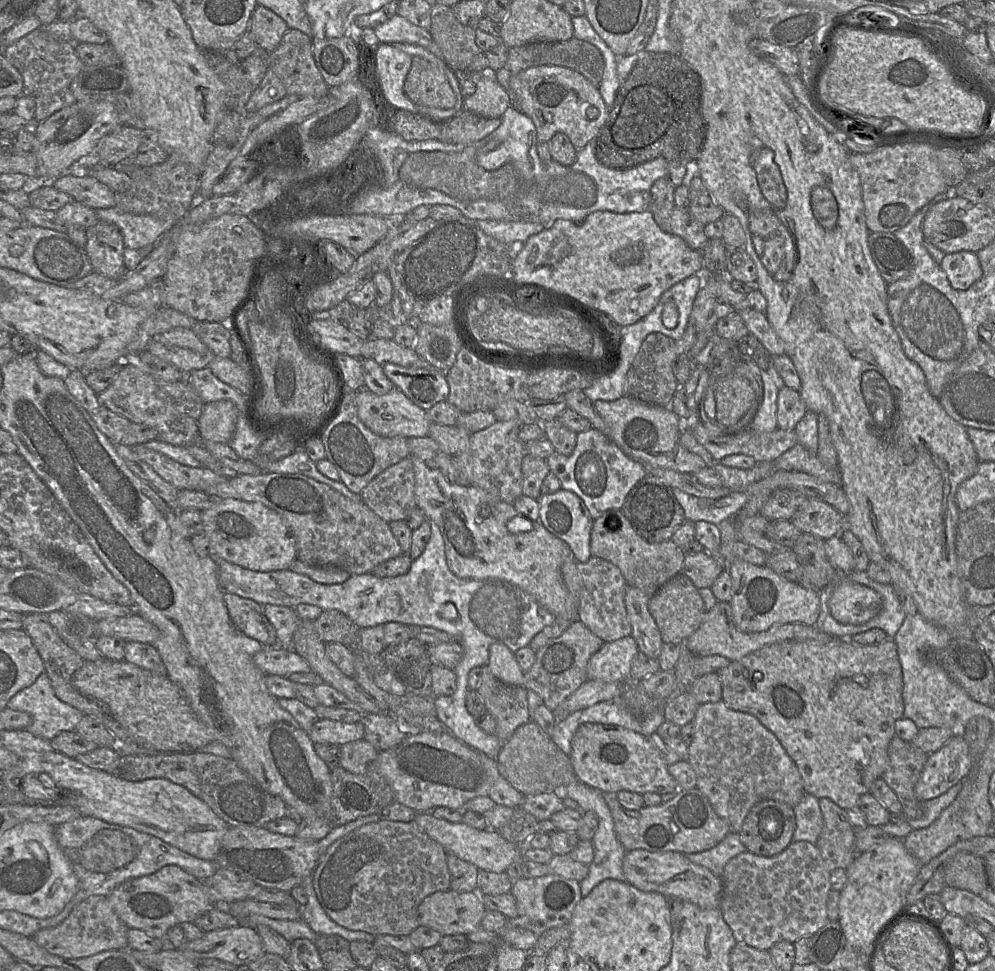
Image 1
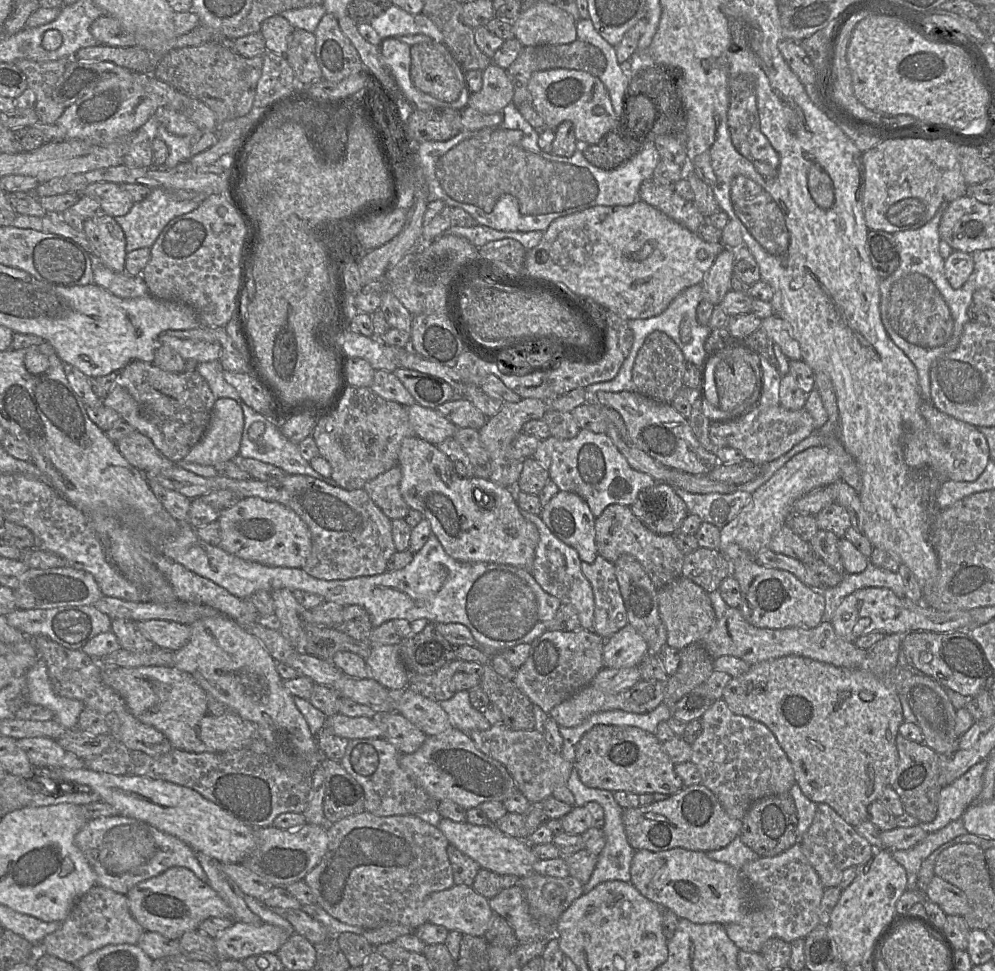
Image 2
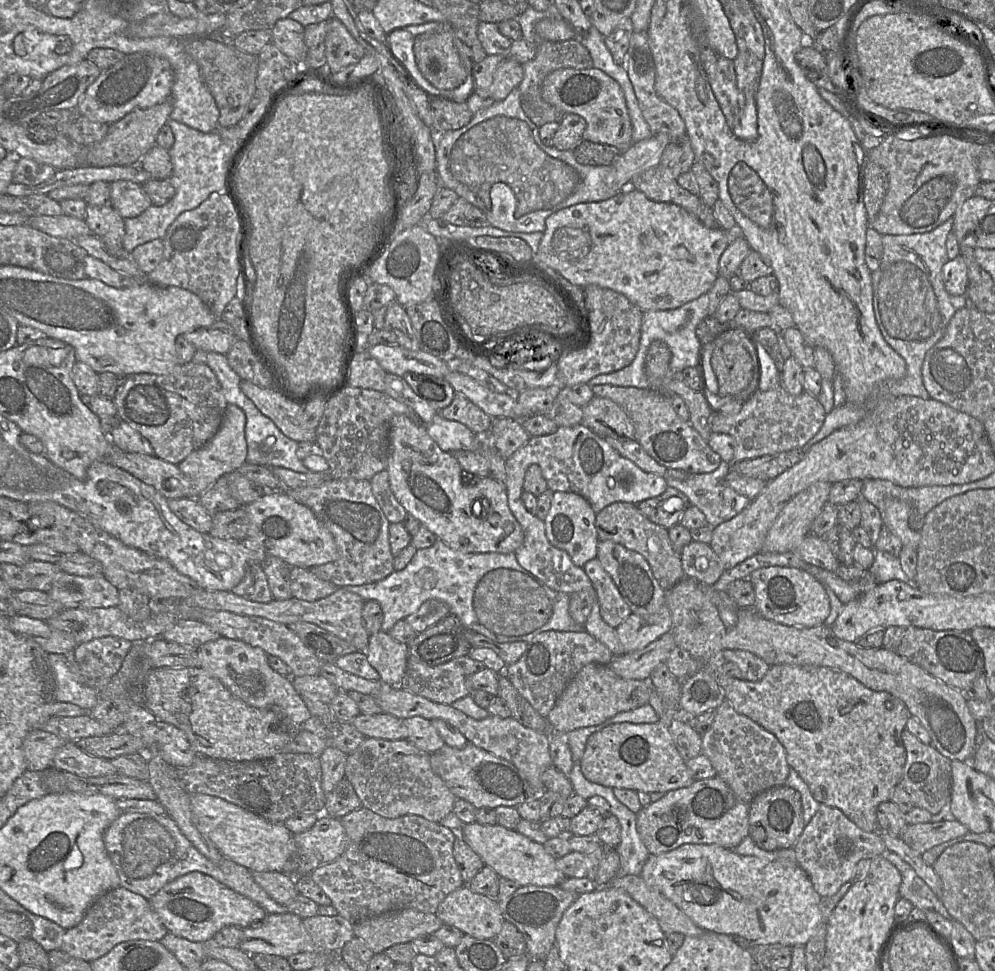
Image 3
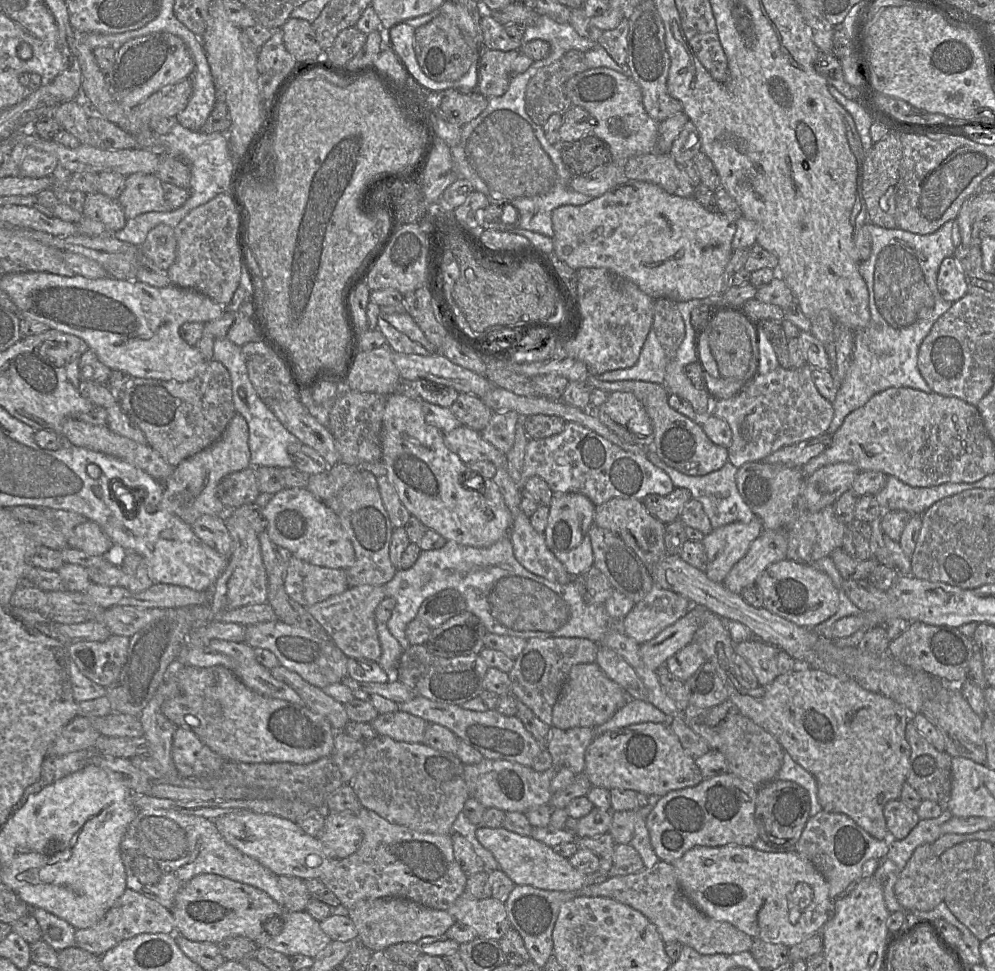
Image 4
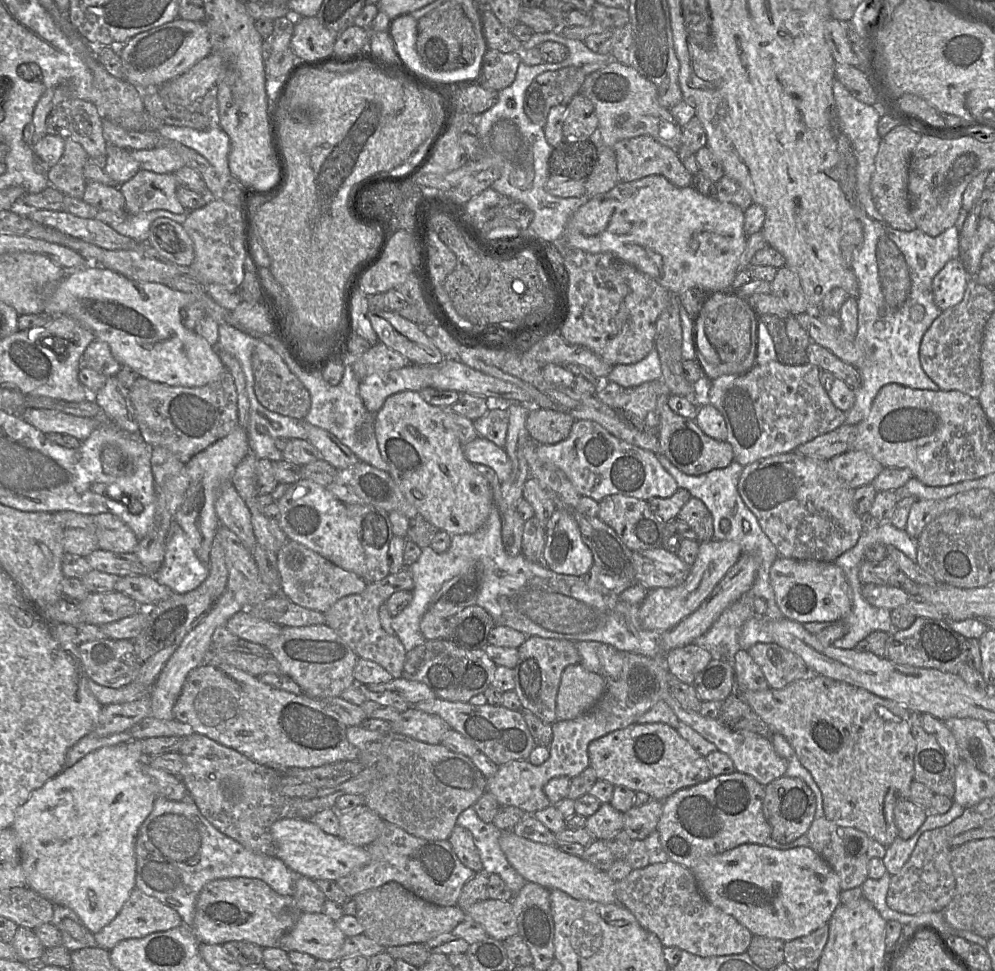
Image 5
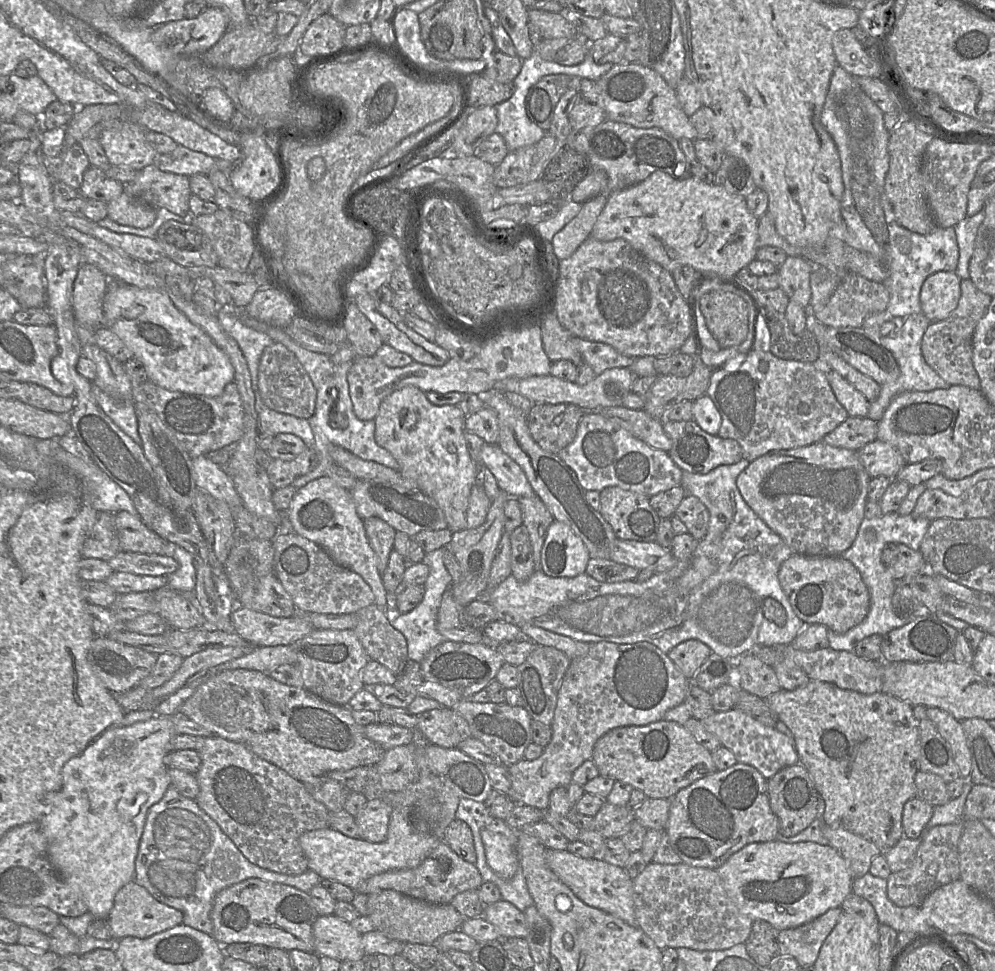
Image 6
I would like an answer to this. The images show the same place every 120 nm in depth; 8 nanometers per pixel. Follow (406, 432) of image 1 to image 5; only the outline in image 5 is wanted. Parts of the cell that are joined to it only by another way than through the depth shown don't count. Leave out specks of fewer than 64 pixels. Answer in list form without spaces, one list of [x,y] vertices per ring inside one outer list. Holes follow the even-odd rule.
[[[478,436],[473,441],[463,444],[462,450],[470,463],[478,463],[492,468],[501,483],[509,478],[512,464],[504,448]]]

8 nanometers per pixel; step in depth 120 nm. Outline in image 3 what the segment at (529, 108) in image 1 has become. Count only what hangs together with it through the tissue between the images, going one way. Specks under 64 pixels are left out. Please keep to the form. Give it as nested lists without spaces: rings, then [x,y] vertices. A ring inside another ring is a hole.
[[[557,69],[544,79],[541,95],[547,103],[585,119],[587,126],[582,136],[584,140],[614,146],[620,153],[624,153],[633,145],[632,123],[624,92],[619,83],[602,70]]]

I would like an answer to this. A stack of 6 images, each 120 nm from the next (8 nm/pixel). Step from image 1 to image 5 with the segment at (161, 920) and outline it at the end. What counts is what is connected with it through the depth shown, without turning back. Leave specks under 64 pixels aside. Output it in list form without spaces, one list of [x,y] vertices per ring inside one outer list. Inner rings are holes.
[[[219,879],[208,882],[200,892],[192,930],[201,944],[246,941],[262,948],[279,947],[281,938],[295,926],[301,914],[292,895],[280,895],[260,879]]]

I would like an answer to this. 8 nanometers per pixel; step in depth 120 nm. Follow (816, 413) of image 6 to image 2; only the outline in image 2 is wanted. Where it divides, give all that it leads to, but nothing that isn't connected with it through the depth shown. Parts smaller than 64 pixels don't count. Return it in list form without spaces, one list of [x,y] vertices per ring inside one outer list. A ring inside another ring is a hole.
[[[757,406],[743,416],[727,422],[711,422],[709,438],[717,447],[739,450],[745,460],[757,465],[774,461],[815,431],[814,421],[805,408],[791,411],[776,406]]]

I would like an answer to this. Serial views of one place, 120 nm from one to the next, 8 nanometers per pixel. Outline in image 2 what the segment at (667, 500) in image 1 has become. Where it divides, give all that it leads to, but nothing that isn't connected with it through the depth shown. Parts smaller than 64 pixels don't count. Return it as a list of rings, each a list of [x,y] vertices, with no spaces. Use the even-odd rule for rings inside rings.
[[[665,482],[641,490],[630,506],[633,514],[651,531],[674,535],[689,511],[685,502]]]

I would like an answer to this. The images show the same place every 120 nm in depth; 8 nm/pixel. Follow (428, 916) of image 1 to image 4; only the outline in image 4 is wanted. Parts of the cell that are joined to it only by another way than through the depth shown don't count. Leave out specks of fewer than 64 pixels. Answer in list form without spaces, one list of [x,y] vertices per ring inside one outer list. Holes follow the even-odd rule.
[[[463,893],[447,911],[456,922],[472,928],[477,937],[498,941],[511,929],[505,904],[493,897],[476,899]]]

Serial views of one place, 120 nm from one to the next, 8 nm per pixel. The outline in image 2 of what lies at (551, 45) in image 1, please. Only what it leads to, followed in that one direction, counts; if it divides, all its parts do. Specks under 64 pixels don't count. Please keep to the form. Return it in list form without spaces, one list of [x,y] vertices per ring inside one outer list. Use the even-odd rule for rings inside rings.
[[[576,39],[570,44],[524,47],[515,61],[506,69],[514,89],[512,102],[525,120],[537,131],[545,130],[546,127],[544,120],[534,108],[532,97],[528,90],[529,80],[534,72],[559,68],[582,70],[600,77],[606,68],[606,58],[598,47]]]

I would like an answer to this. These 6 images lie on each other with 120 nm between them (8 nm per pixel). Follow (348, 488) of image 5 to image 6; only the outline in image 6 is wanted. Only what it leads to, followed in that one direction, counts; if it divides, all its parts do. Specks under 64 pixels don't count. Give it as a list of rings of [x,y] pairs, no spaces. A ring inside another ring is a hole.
[[[358,479],[349,492],[360,518],[378,517],[409,537],[421,531],[448,527],[445,515],[436,501],[418,489],[407,489],[380,479]]]

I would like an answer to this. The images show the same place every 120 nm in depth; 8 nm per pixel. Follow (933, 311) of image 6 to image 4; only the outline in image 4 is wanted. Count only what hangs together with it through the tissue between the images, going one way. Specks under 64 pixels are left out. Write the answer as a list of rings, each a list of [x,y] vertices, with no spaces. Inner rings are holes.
[[[954,256],[942,261],[937,276],[937,288],[942,298],[951,303],[967,294],[968,286],[962,267]]]

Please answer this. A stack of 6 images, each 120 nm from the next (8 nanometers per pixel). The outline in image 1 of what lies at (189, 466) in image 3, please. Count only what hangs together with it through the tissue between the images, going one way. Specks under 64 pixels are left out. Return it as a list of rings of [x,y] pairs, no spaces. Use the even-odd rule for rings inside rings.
[[[229,400],[206,403],[198,419],[199,443],[229,443],[238,418],[238,409]]]

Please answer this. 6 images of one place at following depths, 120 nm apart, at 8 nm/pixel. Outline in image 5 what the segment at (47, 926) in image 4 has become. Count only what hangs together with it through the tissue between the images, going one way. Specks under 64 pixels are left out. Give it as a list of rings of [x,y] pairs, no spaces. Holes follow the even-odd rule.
[[[54,906],[51,922],[61,933],[61,945],[70,952],[97,947],[94,934],[84,925],[78,915],[64,906]]]

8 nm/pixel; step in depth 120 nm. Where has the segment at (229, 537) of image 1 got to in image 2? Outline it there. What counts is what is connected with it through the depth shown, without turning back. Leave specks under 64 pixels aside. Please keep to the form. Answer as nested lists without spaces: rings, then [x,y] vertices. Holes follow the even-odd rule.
[[[258,497],[240,500],[236,505],[220,511],[220,547],[241,559],[272,567],[301,568],[308,559],[311,549],[311,533],[303,520],[290,508]]]

